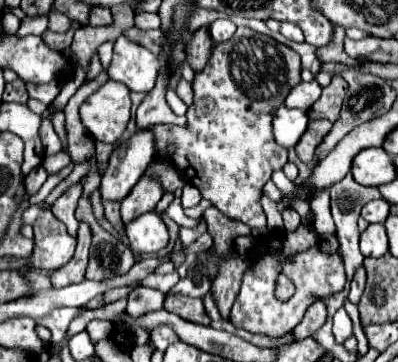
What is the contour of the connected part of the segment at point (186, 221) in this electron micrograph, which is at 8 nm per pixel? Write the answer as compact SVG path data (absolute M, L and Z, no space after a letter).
M176 197L176 199L168 205L166 215L168 215L172 221L176 221L180 227L192 227L192 225L196 225L196 223L198 223L198 219L190 219L190 217L186 217L186 215L184 215L182 205L180 205L180 197Z

